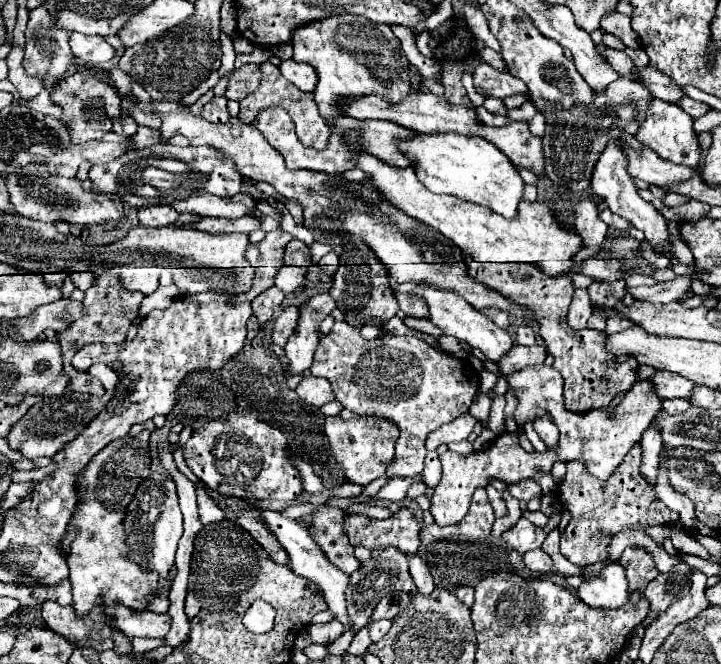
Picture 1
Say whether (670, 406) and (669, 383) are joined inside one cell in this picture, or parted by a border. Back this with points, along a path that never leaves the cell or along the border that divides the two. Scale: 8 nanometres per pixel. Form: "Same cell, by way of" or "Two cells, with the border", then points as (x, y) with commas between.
Two cells, with the border (664, 399), (682, 398), (690, 401)

